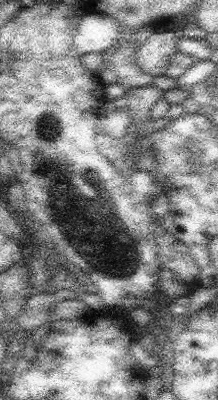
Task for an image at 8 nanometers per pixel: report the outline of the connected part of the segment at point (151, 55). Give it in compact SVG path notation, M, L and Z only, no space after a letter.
M191 21L191 25L182 31L156 32L146 39L138 50L136 63L144 73L152 74L155 78L166 74L170 60L178 52L178 42L185 36L202 36Z

